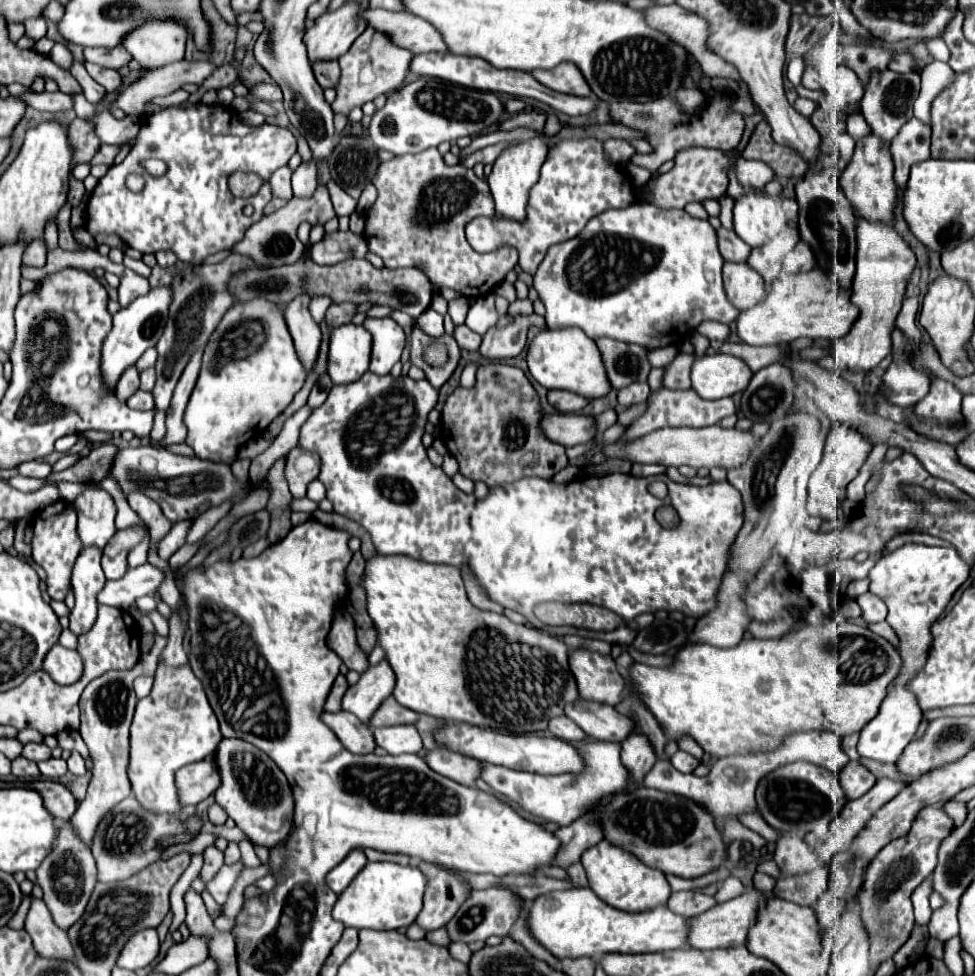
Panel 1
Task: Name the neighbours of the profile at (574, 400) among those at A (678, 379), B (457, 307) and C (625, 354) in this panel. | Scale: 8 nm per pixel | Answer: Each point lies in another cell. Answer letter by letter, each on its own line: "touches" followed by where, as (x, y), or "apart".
A: apart
B: apart
C: apart

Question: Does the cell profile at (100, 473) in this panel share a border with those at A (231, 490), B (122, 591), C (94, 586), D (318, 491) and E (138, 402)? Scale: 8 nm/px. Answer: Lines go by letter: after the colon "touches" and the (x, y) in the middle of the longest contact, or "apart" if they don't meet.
A: touches (112, 461)
B: apart
C: apart
D: apart
E: apart

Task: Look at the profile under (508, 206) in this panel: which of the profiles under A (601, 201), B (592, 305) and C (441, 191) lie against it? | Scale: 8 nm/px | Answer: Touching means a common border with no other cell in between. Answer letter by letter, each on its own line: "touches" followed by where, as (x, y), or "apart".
A: touches (528, 196)
B: apart
C: touches (493, 199)

